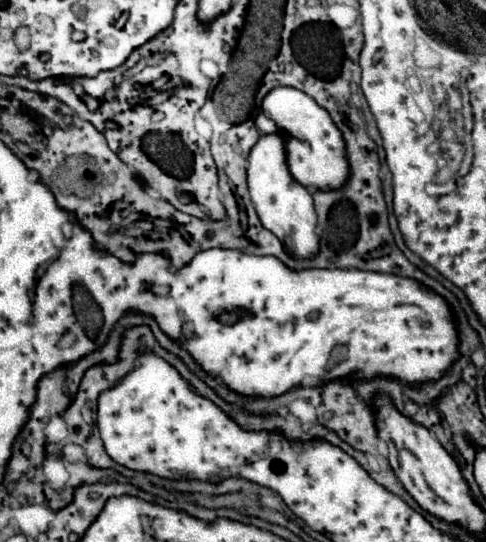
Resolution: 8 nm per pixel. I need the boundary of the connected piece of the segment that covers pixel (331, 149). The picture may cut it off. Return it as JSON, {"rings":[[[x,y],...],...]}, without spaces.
{"rings":[[[280,86],[274,88],[262,102],[256,126],[264,134],[280,134],[286,140],[286,160],[290,174],[306,188],[338,188],[342,180],[346,180],[346,172],[350,172],[350,164],[346,164],[346,142],[342,132],[338,132],[336,124],[330,120],[326,108],[316,104],[304,92]]]}

